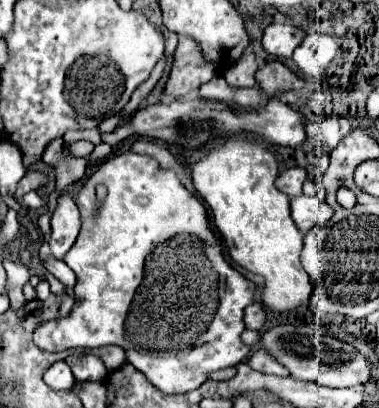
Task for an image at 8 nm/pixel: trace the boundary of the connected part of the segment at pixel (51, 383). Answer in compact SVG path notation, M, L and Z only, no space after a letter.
M64 361L54 363L46 373L44 373L44 381L48 387L52 387L54 391L70 391L76 383L74 375L70 373L70 367Z

